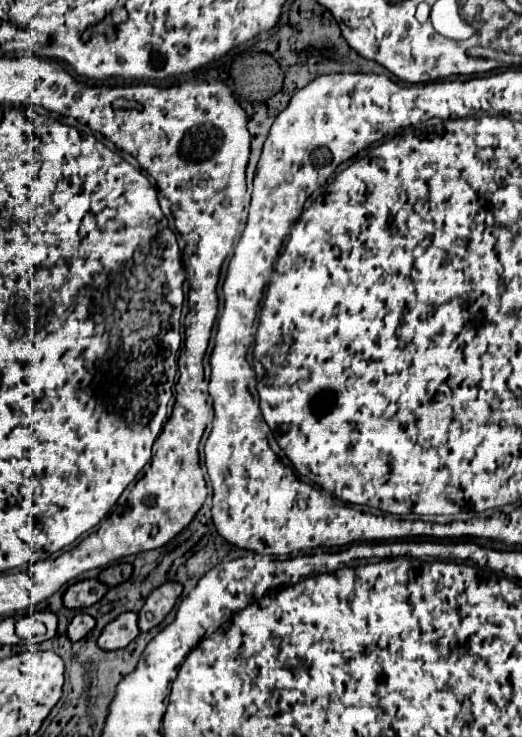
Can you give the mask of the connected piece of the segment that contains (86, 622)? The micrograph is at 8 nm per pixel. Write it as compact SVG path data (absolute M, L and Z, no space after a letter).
M77 613L77 615L73 617L73 621L69 623L67 635L69 635L69 639L75 643L75 641L83 639L93 627L95 627L95 619L93 619L91 615L87 615L87 613Z

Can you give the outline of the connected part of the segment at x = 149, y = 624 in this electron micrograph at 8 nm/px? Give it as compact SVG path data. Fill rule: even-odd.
M165 583L159 589L155 589L147 599L143 609L139 611L139 629L141 631L149 631L153 627L157 627L175 607L179 595L181 595L183 587L179 583ZM153 617L153 619L149 619Z

